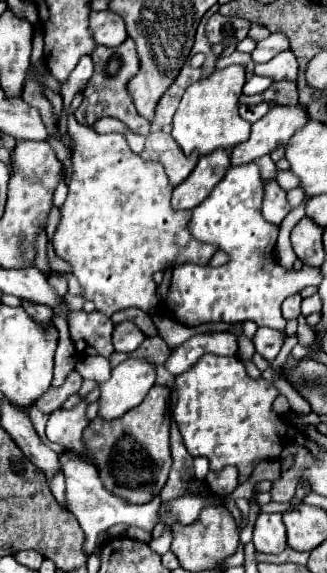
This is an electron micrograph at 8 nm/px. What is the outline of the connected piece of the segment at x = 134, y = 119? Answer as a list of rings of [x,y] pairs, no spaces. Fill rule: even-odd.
[[[127,37],[119,47],[97,45],[93,49],[91,57],[95,63],[95,71],[93,71],[93,77],[89,79],[89,83],[85,87],[85,93],[83,93],[85,99],[83,99],[81,107],[75,111],[77,121],[81,125],[93,125],[101,117],[115,117],[115,119],[123,121],[125,125],[129,125],[135,133],[149,135],[149,121],[137,113],[137,109],[133,107],[133,101],[129,97],[129,91],[127,91],[129,79],[135,77],[139,71],[139,59],[137,59],[133,39]]]

